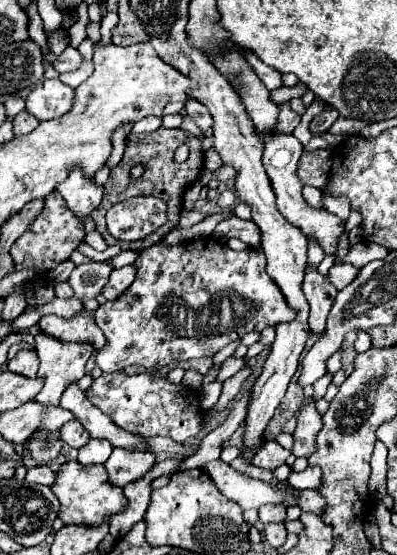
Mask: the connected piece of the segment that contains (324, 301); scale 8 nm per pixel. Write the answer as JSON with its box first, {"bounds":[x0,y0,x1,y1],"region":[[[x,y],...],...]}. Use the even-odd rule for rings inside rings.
{"bounds":[303,268,337,338],"region":[[[307,268],[305,282],[303,282],[303,292],[305,292],[305,296],[309,300],[309,306],[311,306],[311,312],[309,312],[309,328],[311,328],[311,332],[317,338],[321,338],[321,332],[325,330],[327,314],[329,314],[329,310],[333,306],[333,300],[335,300],[337,290],[317,270]]]}

